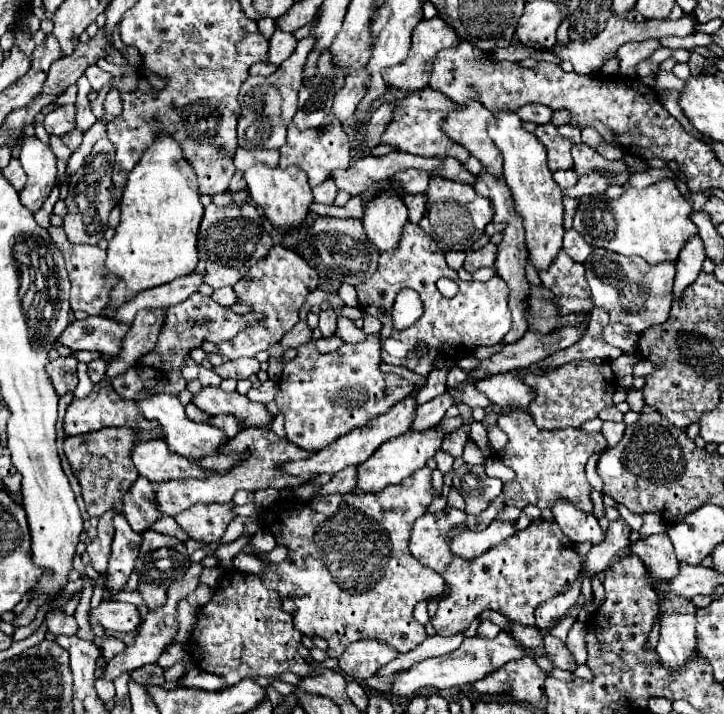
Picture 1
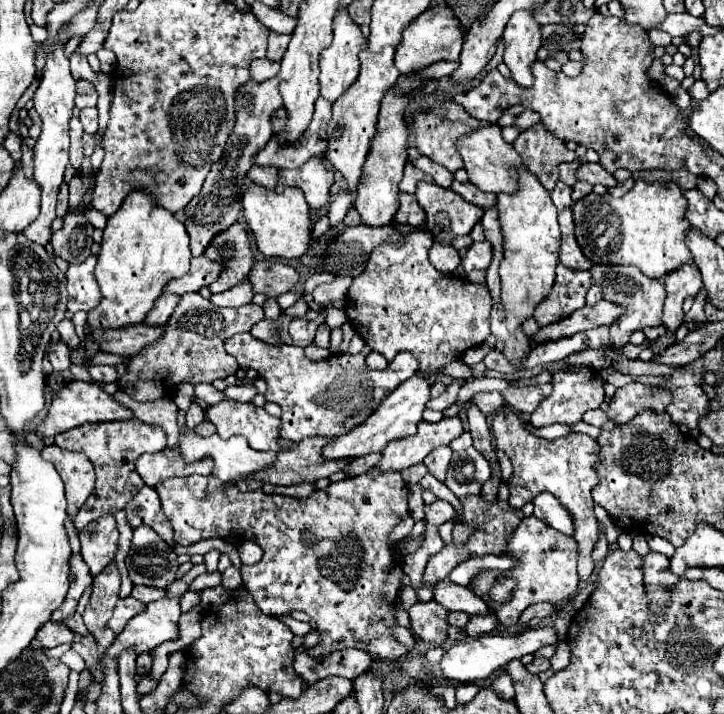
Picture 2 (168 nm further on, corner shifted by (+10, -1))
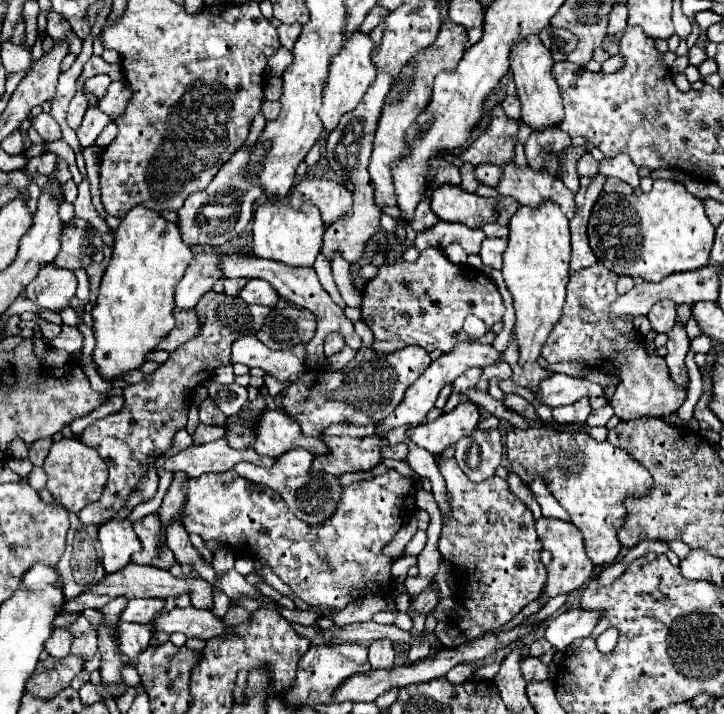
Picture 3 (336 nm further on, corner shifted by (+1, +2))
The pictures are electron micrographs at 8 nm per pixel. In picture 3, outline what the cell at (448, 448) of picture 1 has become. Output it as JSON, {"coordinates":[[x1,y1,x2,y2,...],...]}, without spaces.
{"coordinates":[[439,458,439,470,447,482,451,512,443,516,437,550,455,570,463,572,459,584,463,590,455,590,459,604,451,618,463,636,477,638,483,632,507,624,543,592,543,584,547,582,547,570,541,562,543,544,535,534,531,510,511,494,505,480,493,476,491,486,477,486,467,480,463,470,455,464,455,458]]}

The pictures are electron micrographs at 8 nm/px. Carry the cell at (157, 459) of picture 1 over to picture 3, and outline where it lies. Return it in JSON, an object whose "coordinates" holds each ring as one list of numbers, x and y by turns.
{"coordinates":[[215,440,201,446,191,446,187,450,181,450,179,454,165,460,165,470,171,472,187,472,191,478,197,478,207,472,227,472,239,462,261,462,261,456,251,450,233,450,227,446,227,440]]}

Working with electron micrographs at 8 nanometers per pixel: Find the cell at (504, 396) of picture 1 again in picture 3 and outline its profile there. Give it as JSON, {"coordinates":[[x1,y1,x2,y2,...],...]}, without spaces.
{"coordinates":[[553,374,551,378,543,380,541,390,537,394,537,398,551,408,575,404,581,398,599,398,599,396,605,396,603,386,567,374]]}

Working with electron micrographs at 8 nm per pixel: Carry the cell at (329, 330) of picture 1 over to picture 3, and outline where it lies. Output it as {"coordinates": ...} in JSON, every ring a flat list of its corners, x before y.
{"coordinates":[[335,332,329,334,329,336,325,338,325,356,333,356,333,354,341,352,343,346,345,346,345,340,343,340,339,334,335,334]]}

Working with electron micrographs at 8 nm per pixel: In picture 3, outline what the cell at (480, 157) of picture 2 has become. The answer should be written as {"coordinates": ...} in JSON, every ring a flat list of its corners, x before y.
{"coordinates":[[505,164,503,168,503,178,497,186,499,194,511,196,529,208,539,208,541,202,555,202,567,218,575,216,575,194,557,176,533,172,529,166,517,168,515,164]]}

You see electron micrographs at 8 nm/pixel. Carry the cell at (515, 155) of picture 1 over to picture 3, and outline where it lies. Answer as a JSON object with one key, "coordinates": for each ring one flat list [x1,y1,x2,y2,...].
{"coordinates":[[543,202,537,210,531,210,529,206,521,206,513,214,513,218,509,222,509,246,503,254,501,272,505,278,507,290,513,296,513,306,515,306,515,314,517,314,513,338,517,340,517,346,519,346,519,364,537,362,541,348,543,348,547,336,551,334,551,328,555,328,555,324,559,322,561,308,565,302,565,286,569,280,569,254,571,254,569,220,561,212,561,208,557,208,557,204]]}

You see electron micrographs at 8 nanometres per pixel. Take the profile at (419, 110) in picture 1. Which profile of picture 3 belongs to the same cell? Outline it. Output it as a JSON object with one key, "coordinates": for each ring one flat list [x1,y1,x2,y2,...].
{"coordinates":[[501,106,493,108,493,120,489,128,461,154,461,160,473,166,483,162,509,164,515,158,519,120,509,118]]}

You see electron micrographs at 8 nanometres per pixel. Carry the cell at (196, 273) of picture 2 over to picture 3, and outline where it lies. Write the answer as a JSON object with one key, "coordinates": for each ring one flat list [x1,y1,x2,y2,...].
{"coordinates":[[237,254,223,256,221,268,223,268,223,278,241,278,241,276,245,276,245,278,267,280,281,294,281,298,291,300,293,304,297,304,297,306,301,306,301,308,305,308,305,310,315,314,315,318,317,318,317,332,315,332,313,340,305,346,307,348,307,366,315,368,315,366,321,366,325,362,323,340,331,332,339,332,345,338,346,344,356,351,362,347,361,338,353,330,353,322,343,314,343,310,323,290,323,286,319,284,319,278,317,278,313,268,295,268,295,266,287,266,287,264,281,264,281,262,273,262,273,260,261,260,261,258,255,258,255,256,243,258,243,256,237,256]]}

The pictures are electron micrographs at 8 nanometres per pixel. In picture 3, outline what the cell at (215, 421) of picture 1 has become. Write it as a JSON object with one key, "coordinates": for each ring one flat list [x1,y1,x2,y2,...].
{"coordinates":[[199,424,197,426,197,432,193,434,193,442,195,444,203,444,203,442,213,442,213,440,219,440,225,436,225,428,221,426,205,426,205,424]]}

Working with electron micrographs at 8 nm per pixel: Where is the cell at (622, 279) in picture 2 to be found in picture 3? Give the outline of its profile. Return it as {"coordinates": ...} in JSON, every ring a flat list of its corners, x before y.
{"coordinates":[[661,300,661,302,653,304,647,318,655,332,669,332,675,326,675,302]]}

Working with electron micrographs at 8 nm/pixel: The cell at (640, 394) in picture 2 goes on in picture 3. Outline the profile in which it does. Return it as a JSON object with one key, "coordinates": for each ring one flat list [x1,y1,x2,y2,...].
{"coordinates":[[603,264,571,272,563,316,547,338,541,356,549,364,579,362,587,364,589,368,599,368,607,376,619,376,621,384,617,386,617,402,611,402,611,406,621,420,675,414,687,394,679,386,671,384,673,380,665,360,647,352,643,334,631,324,633,316,611,316,609,306,619,298,615,288,617,280,619,276]]}

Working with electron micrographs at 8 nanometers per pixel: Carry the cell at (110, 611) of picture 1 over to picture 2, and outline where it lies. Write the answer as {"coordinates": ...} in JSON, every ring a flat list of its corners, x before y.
{"coordinates":[[132,597,118,599,118,605,114,607,114,615,112,615,108,627,118,635,118,633,124,629,124,625,126,625,134,615,138,615,142,609,144,609,144,603,132,599]]}

